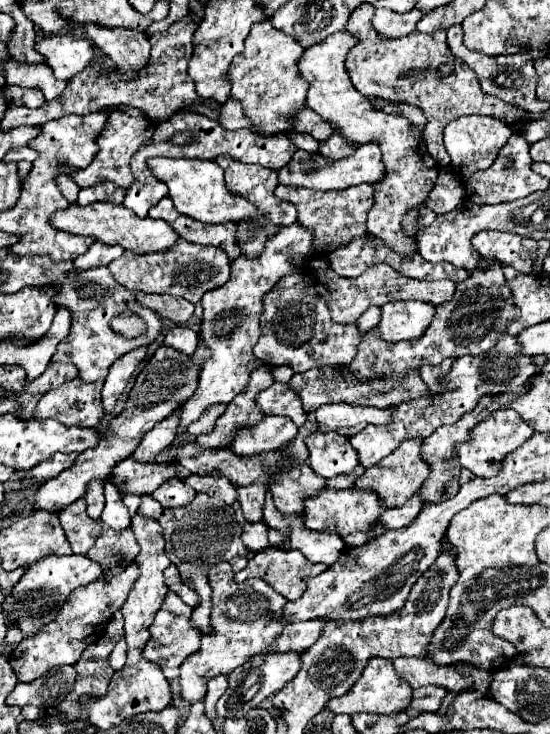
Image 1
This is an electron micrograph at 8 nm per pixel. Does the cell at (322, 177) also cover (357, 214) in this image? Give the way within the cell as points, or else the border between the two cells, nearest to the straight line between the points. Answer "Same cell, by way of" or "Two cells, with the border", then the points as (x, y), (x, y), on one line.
Two cells, with the border (279, 185), (303, 187), (322, 191), (342, 190), (343, 188), (356, 186), (357, 184), (362, 183), (369, 183), (372, 185)

